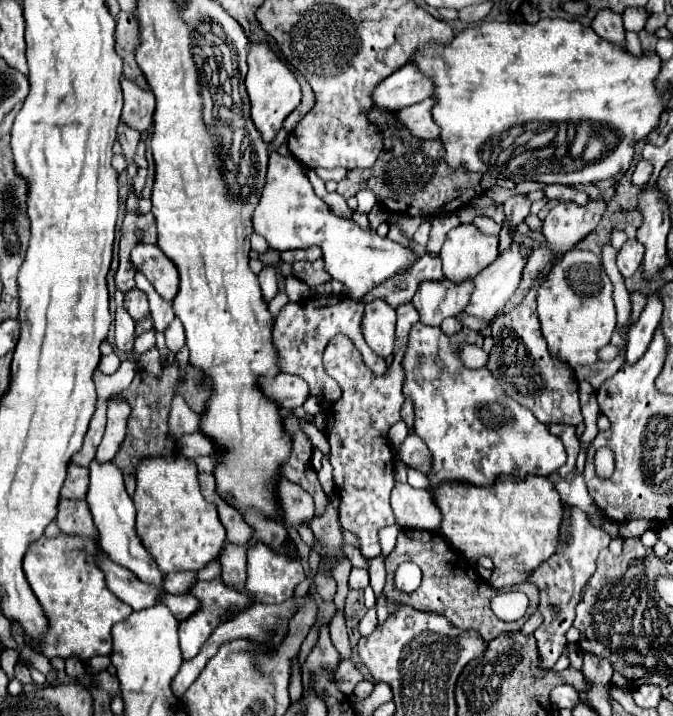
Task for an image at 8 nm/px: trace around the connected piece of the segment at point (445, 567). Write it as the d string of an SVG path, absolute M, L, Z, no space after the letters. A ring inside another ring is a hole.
M402 529L398 533L398 543L396 543L396 549L392 551L392 555L386 559L386 585L384 585L384 593L386 593L386 605L388 605L388 613L396 613L398 605L408 605L408 607L414 607L418 611L428 611L428 613L438 613L438 615L444 615L454 627L462 629L462 631L476 631L486 643L490 643L492 639L496 639L500 633L506 633L506 631L518 631L522 629L522 625L528 621L528 617L538 609L538 587L534 587L532 583L522 583L516 587L516 591L522 591L526 593L526 597L530 599L530 605L528 605L528 611L522 619L514 621L514 623L506 623L506 621L500 621L492 609L490 609L490 601L494 595L498 595L498 591L480 579L480 575L476 573L476 569L470 565L464 563L464 559L452 551L448 547L448 543L438 535L438 533L432 533L432 531L418 531L418 529ZM402 561L412 561L416 563L420 569L422 569L422 585L406 595L406 593L400 593L394 589L392 585L392 577L394 577L394 571L396 567L402 563Z

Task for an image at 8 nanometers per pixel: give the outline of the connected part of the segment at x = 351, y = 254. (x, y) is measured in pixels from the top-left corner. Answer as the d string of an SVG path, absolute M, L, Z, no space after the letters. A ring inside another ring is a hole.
M276 151L270 153L266 183L260 193L258 207L252 213L252 229L262 235L270 247L278 251L320 247L324 253L324 267L334 281L350 289L352 299L364 297L374 285L394 277L400 269L408 269L418 261L418 255L400 243L380 237L376 231L360 229L354 221L336 217L332 209L314 193L300 163L286 159Z

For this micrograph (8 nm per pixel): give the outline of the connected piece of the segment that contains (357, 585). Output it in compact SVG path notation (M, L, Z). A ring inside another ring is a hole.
M352 567L350 571L350 589L364 589L368 585L368 571Z

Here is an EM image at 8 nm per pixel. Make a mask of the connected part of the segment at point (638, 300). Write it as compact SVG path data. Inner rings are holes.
M632 293L632 311L630 315L631 323L638 320L644 307L646 307L646 297L644 297L642 293Z

